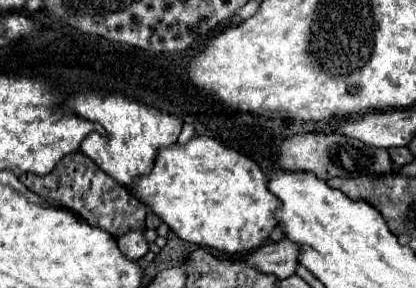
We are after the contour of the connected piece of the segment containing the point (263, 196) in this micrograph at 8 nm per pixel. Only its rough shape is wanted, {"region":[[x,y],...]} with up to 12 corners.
{"region":[[212,137],[162,149],[132,193],[182,241],[262,247],[280,201]]}

